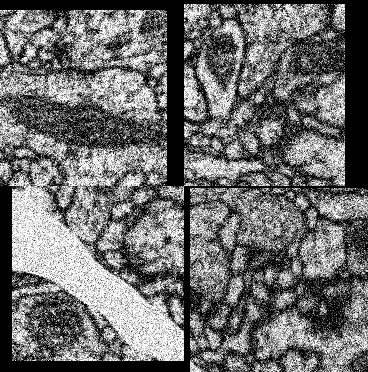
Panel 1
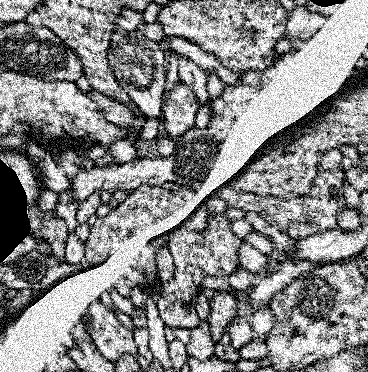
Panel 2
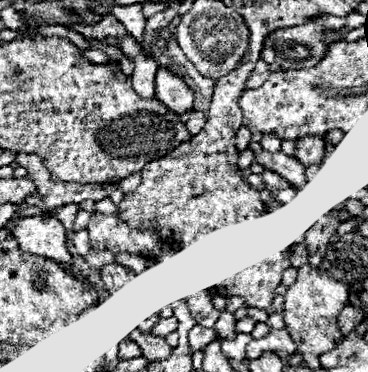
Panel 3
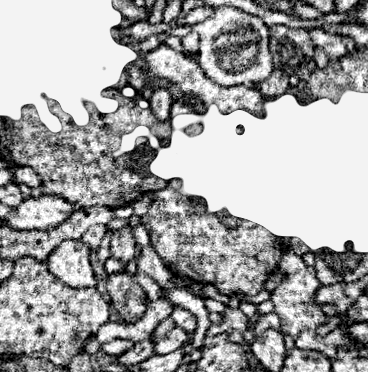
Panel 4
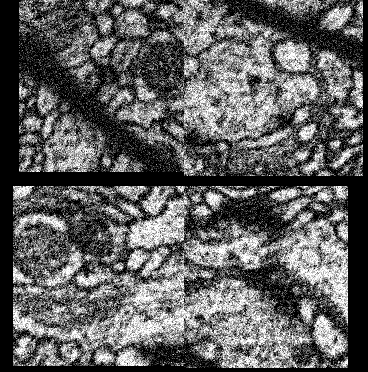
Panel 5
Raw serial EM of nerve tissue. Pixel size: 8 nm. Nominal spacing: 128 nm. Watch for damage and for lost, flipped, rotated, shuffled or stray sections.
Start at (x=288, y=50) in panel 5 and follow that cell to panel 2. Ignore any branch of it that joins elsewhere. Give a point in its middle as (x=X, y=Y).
(x=337, y=245)

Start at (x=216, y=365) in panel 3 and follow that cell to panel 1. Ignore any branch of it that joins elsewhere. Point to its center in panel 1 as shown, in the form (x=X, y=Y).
(x=213, y=339)

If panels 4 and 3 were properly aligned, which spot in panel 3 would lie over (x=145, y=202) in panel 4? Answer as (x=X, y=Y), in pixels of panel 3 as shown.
(x=127, y=182)

